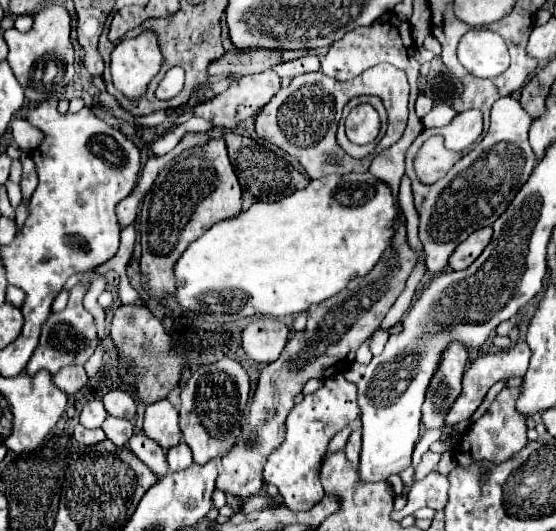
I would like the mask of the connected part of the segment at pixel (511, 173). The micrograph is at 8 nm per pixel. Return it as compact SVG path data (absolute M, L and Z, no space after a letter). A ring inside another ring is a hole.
M502 97L494 103L492 111L490 111L490 129L488 129L488 135L478 143L474 145L474 149L470 153L466 153L450 171L444 179L440 179L438 183L434 185L422 185L416 175L414 175L414 169L412 169L412 159L414 155L418 153L418 149L422 147L422 143L430 137L430 135L436 135L440 133L440 129L424 129L416 141L410 145L408 153L406 153L406 175L410 177L412 181L412 195L414 195L414 205L416 205L416 211L418 211L418 217L420 217L420 241L422 241L422 247L424 247L424 253L426 253L426 267L430 273L438 275L442 273L442 269L448 265L448 257L452 255L452 251L478 227L486 227L486 225L492 225L506 209L508 205L512 203L512 199L516 197L516 193L520 191L520 187L528 181L528 177L532 175L532 169L534 169L534 151L530 149L528 145L528 129L532 125L532 119L530 115L520 107L520 103L514 99L514 97Z

